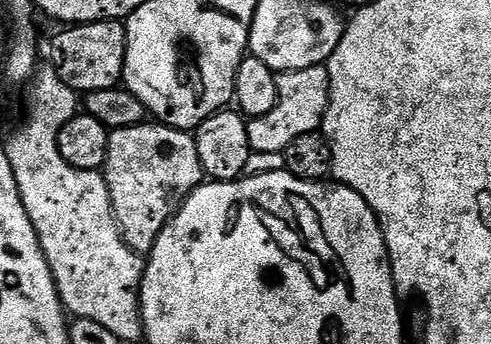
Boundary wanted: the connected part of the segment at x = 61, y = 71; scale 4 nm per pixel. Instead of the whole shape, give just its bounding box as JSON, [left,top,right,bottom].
[50,19,128,93]

